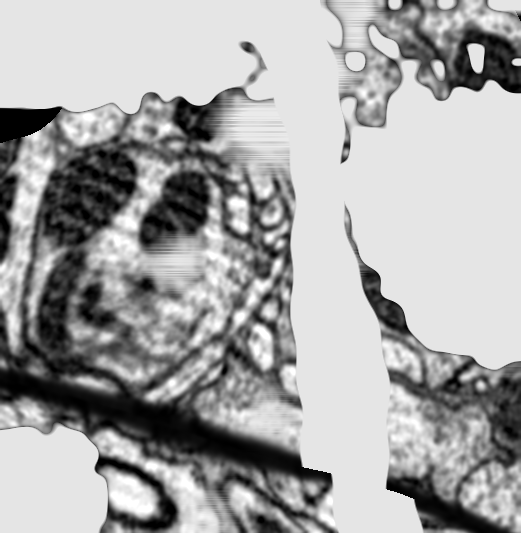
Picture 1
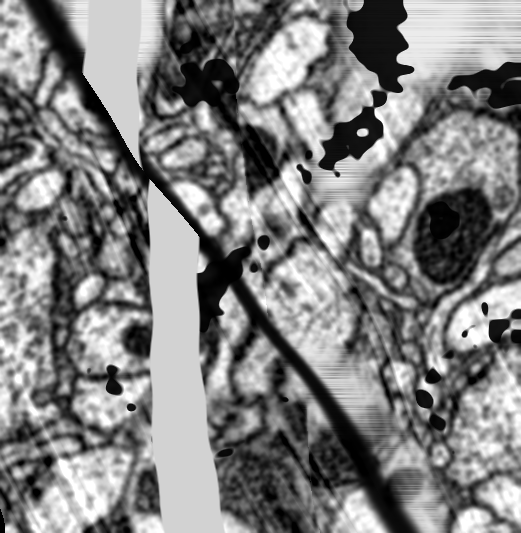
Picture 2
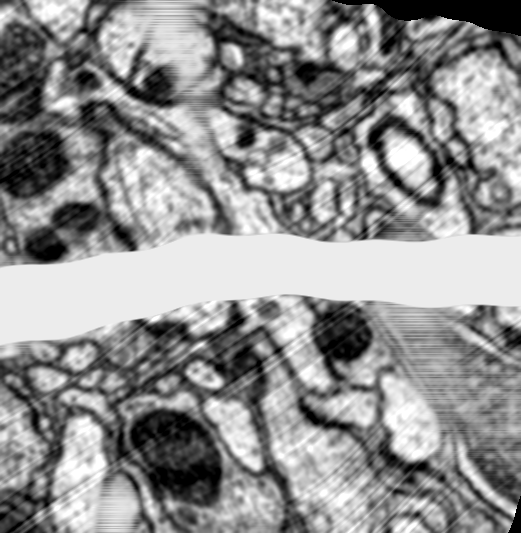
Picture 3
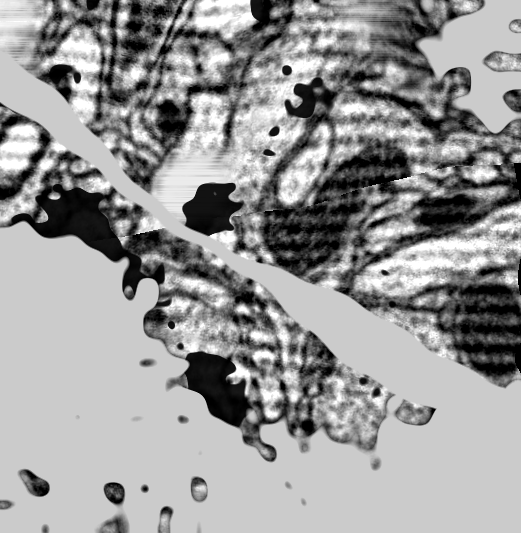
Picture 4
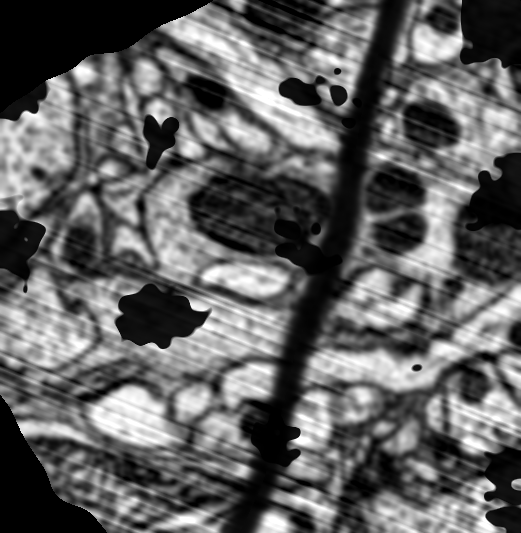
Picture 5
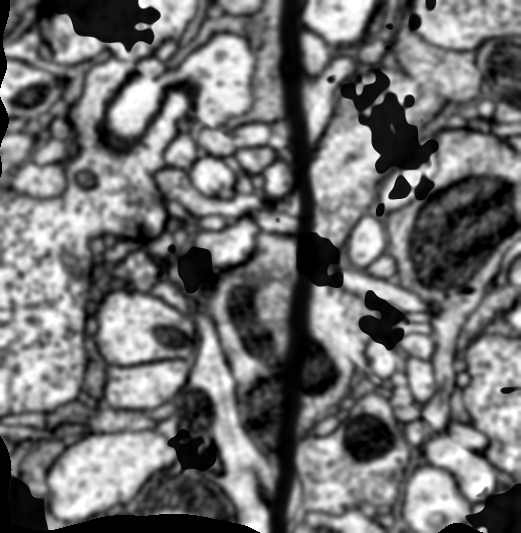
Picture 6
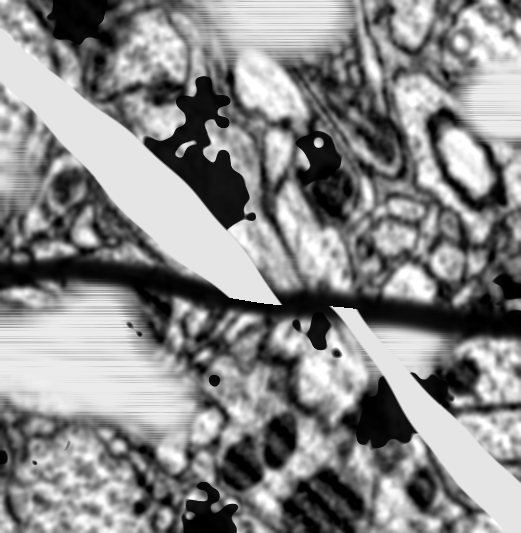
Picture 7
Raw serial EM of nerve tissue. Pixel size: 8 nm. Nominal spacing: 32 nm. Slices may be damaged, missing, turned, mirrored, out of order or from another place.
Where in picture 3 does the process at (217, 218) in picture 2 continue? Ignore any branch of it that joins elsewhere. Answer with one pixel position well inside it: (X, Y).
(274, 161)

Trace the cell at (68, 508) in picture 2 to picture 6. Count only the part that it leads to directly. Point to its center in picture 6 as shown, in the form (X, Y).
(103, 470)

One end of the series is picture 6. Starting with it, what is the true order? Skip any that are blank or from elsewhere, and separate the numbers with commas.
6, 1, 4, 5, 7, 3, 2

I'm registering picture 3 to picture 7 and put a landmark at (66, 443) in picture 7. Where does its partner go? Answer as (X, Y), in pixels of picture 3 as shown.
(33, 462)

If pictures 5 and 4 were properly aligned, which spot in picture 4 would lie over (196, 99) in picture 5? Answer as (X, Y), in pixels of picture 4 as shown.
(440, 202)

